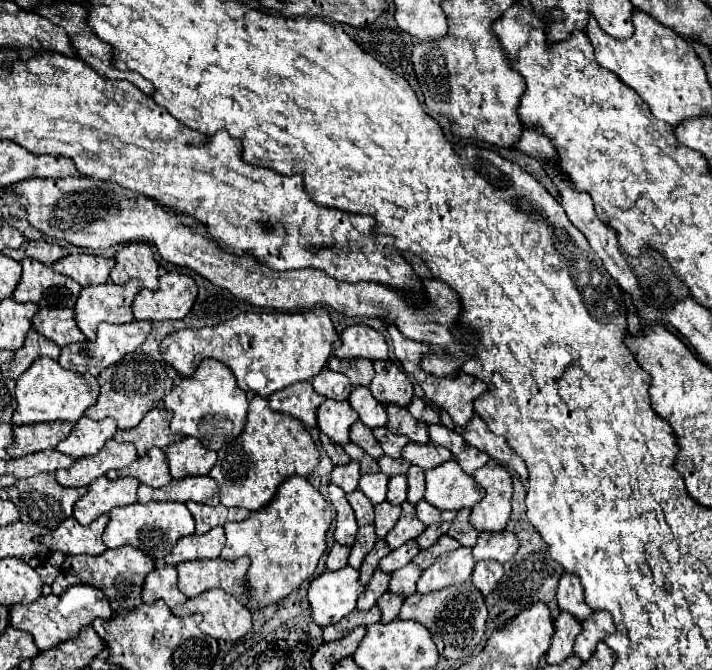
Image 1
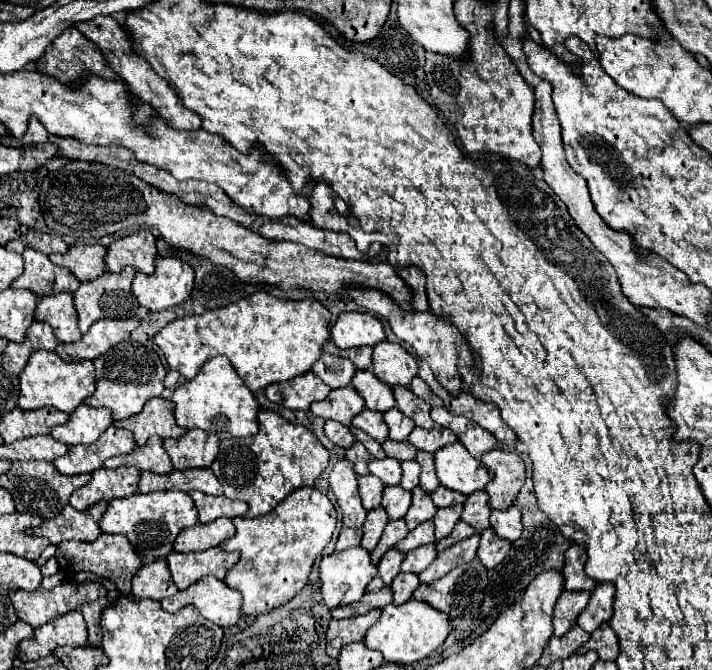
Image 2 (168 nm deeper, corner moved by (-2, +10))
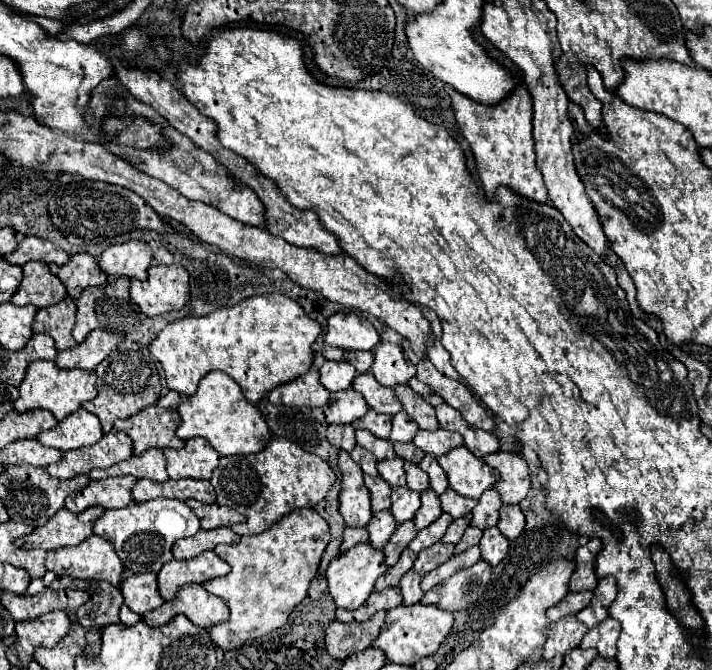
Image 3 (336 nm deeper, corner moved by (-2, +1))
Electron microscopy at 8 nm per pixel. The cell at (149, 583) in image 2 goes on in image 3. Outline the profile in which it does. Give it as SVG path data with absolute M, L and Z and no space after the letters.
M155 573L127 577L121 583L121 593L125 597L125 605L139 615L163 605L163 599L157 591L157 575Z

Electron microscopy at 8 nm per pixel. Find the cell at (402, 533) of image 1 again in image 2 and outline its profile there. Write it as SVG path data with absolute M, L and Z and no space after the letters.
M417 486L417 488L413 488L413 490L411 490L411 494L413 494L411 508L409 508L409 512L405 514L407 530L413 530L413 528L417 528L419 524L423 524L423 522L431 520L431 518L435 516L435 512L437 512L437 508L435 508L435 504L431 502L429 494L427 494L427 492L423 492L419 486Z

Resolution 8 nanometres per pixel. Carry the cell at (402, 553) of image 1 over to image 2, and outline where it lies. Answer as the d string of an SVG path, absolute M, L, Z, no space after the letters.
M427 522L427 524L421 524L419 528L411 530L407 538L399 540L399 544L395 544L395 548L403 554L423 546L423 544L429 544L429 542L435 542L435 536L433 536L433 522Z

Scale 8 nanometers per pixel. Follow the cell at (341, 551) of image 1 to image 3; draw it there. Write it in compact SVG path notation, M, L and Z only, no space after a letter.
M347 527L343 533L343 543L341 543L341 551L351 549L357 543L369 541L369 533L365 529L355 529L355 527Z

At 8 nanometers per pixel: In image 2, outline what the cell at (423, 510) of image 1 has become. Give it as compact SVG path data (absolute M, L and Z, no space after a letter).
M435 488L431 494L431 500L437 504L437 508L443 508L443 506L455 506L455 492L449 490L449 488Z

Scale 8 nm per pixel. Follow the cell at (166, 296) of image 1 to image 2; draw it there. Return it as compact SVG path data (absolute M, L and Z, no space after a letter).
M157 258L153 274L135 274L133 294L139 306L159 312L183 304L193 290L193 278L193 268L179 258Z

